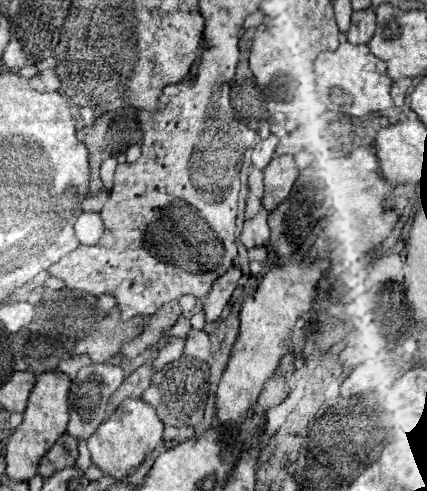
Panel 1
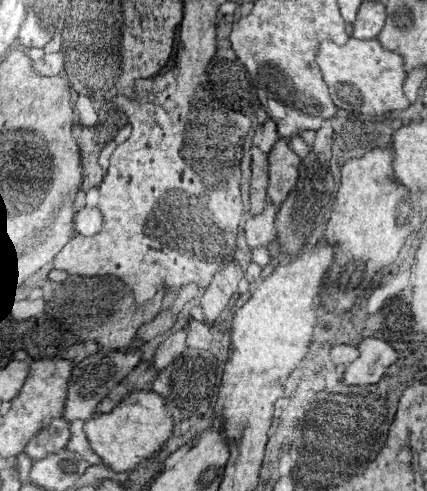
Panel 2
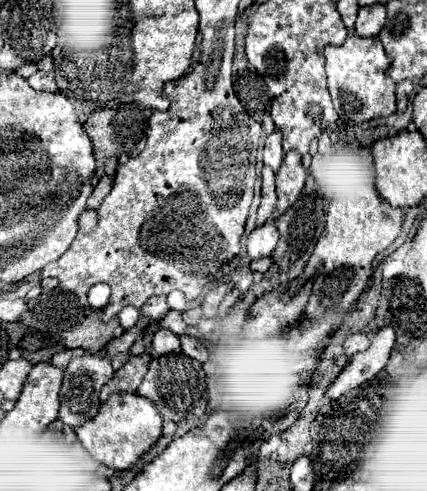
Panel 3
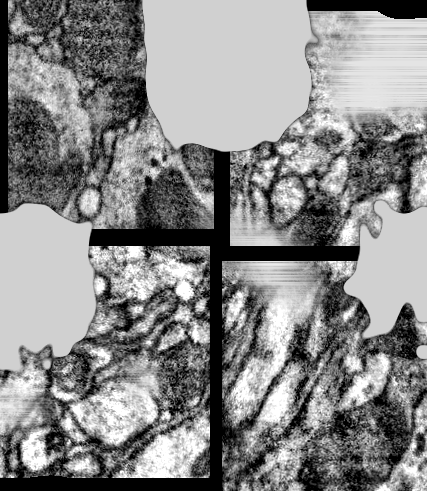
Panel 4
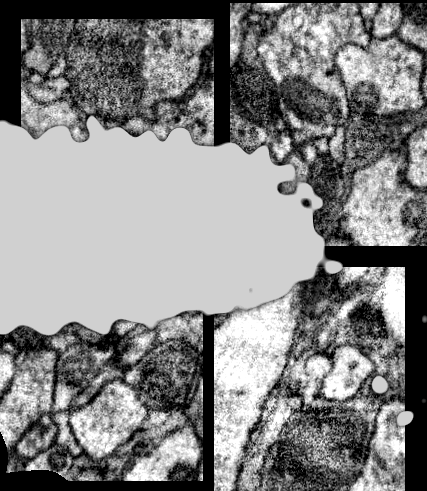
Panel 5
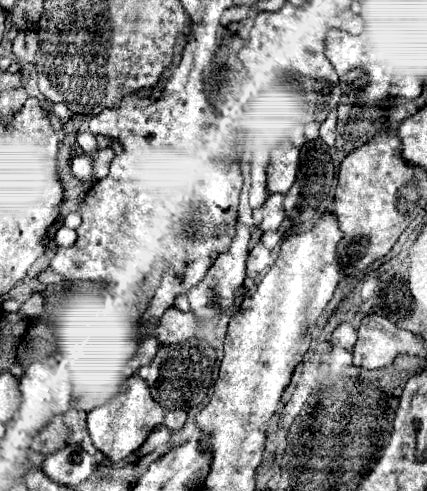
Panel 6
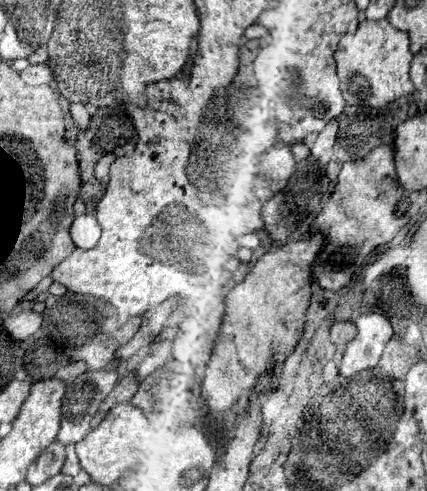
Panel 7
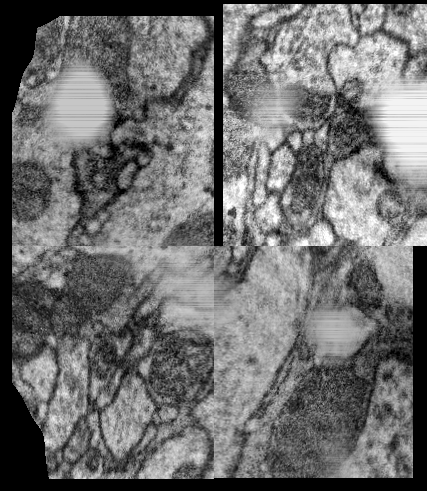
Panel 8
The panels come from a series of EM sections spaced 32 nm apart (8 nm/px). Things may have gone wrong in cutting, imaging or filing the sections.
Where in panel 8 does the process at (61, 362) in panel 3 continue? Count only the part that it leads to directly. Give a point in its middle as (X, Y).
(90, 330)

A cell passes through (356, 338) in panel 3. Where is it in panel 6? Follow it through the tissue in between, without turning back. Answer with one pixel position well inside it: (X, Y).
(346, 337)

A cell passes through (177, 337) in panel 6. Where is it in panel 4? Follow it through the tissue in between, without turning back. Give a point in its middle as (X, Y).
(202, 333)

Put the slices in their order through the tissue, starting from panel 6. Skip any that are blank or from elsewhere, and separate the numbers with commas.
6, 8, 5, 2, 7, 1, 4, 3

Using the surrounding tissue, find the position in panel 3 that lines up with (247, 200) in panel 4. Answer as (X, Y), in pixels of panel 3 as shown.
(258, 182)

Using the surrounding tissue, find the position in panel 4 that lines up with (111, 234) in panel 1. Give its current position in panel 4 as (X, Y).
(109, 210)

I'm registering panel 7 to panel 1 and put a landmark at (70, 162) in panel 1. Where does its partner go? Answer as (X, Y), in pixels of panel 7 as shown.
(61, 161)

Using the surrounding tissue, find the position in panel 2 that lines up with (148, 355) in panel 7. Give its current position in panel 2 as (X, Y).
(170, 343)

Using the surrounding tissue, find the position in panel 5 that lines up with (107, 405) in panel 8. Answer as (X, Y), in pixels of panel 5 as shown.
(81, 406)

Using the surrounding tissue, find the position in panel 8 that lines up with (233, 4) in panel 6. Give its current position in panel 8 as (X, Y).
(259, 11)

